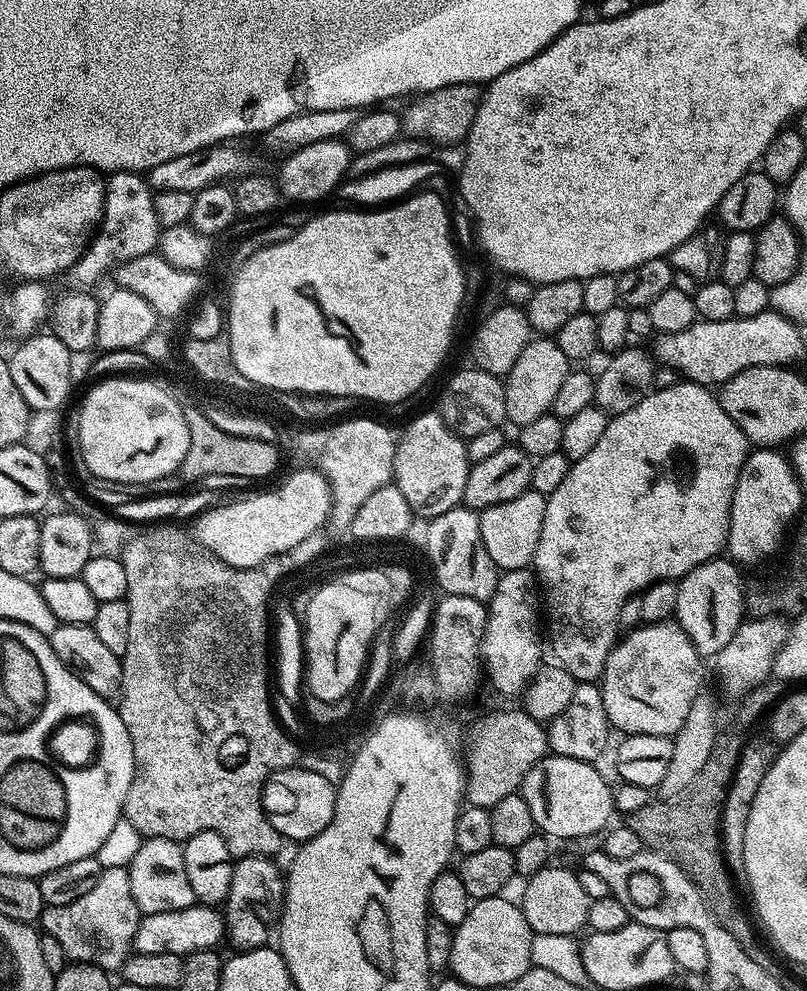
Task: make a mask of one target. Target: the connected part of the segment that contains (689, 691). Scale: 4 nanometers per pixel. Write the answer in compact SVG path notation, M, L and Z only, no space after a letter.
M675 622L644 624L627 633L606 658L604 674L599 681L609 725L629 736L675 736L678 730L682 730L682 722L686 722L690 706L694 706L696 699L702 695L703 688L700 687L704 684L704 664L705 661L698 654L694 642L690 642L688 635Z

